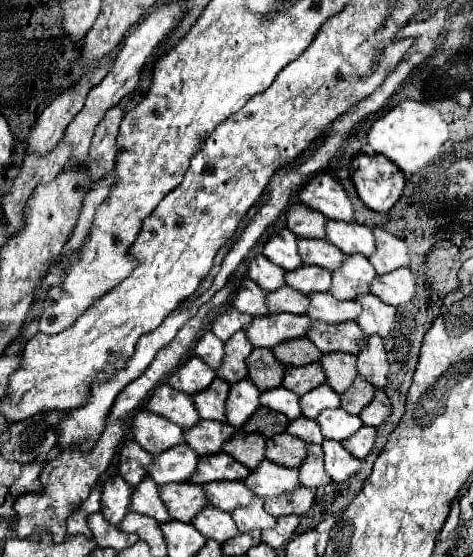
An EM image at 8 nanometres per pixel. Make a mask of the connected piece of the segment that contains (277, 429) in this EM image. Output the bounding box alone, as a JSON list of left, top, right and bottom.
[241,407,289,437]

